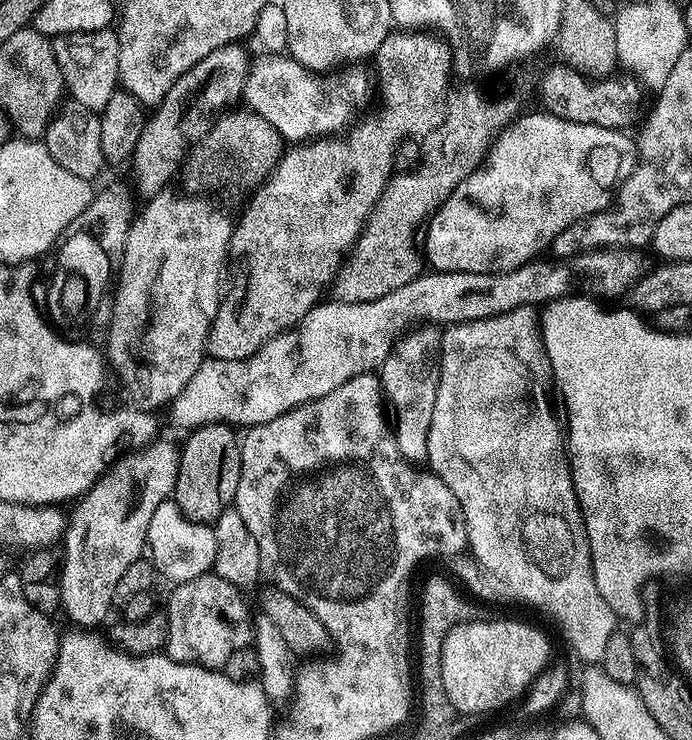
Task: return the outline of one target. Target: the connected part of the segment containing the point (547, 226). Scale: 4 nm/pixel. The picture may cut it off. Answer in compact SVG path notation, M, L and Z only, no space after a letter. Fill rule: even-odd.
M535 110L527 116L521 114L492 141L492 147L489 148L484 161L477 166L474 174L470 174L465 180L455 188L454 191L444 199L442 207L436 210L432 219L426 225L426 231L422 236L422 252L432 263L431 267L437 272L446 271L470 271L478 274L486 274L487 272L506 272L512 271L516 267L535 261L541 254L547 253L552 247L554 238L558 238L558 234L562 234L562 230L566 230L566 226L574 226L574 222L584 220L594 215L595 212L601 212L607 208L614 199L614 193L624 177L632 173L632 167L636 164L636 145L633 137L624 130L615 128L603 128L602 126L590 126L589 124L579 124L578 122L570 122L563 120L557 116L549 116L543 110Z

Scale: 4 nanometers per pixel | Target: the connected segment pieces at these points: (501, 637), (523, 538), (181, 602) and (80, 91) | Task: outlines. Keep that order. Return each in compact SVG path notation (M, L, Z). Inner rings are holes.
M470 620L453 626L446 634L446 642L442 646L442 682L446 686L446 694L450 694L452 705L460 705L464 709L492 708L515 696L516 692L526 689L536 677L540 661L549 654L550 640L540 633L539 627L523 624L520 620Z
M525 307L510 310L500 316L486 317L484 320L459 323L449 327L440 338L440 385L438 386L438 402L434 402L433 421L430 422L428 438L428 455L426 464L436 477L446 486L450 486L454 498L458 498L458 506L462 506L462 514L466 522L468 535L468 548L471 555L493 581L501 580L514 595L520 600L525 600L526 605L534 608L538 604L544 606L544 614L554 615L561 626L563 643L568 643L581 661L599 662L602 654L606 654L606 642L610 634L617 631L618 617L614 610L598 594L598 586L594 582L592 569L592 555L584 529L584 519L578 506L578 498L572 481L572 471L568 465L566 448L566 428L562 423L562 416L556 413L552 405L554 400L554 381L552 367L544 349L544 341L540 339L541 321L535 307Z
M210 571L171 590L166 605L168 637L163 646L171 660L220 670L235 651L252 644L252 612L241 588Z
M103 28L54 36L51 42L54 58L58 58L58 70L62 70L67 95L72 95L79 107L100 114L120 83L117 33L112 28Z

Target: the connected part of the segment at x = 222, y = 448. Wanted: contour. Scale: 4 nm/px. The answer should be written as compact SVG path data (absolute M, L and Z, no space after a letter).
M204 424L187 433L188 441L179 449L180 465L174 499L180 513L195 524L211 525L235 501L240 477L240 446L229 425Z

